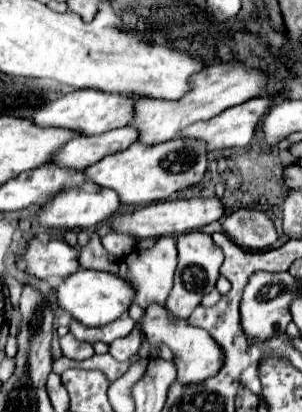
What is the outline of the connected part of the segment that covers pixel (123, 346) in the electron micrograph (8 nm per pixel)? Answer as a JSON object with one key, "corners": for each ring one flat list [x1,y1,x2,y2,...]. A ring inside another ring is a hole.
{"corners":[[134,329,130,333,130,337,116,339,110,343,110,355,116,361,128,361,138,349,140,349,140,331,138,329]]}

